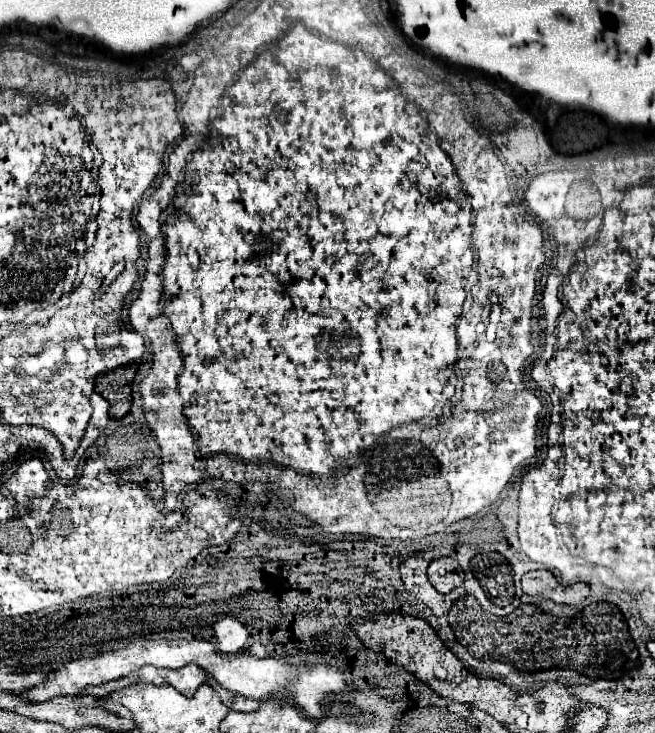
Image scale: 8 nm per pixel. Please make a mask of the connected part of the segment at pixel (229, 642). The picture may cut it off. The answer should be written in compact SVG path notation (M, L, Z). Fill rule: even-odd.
M224 617L214 623L214 633L218 639L218 651L222 653L240 653L250 637L246 627L234 617Z

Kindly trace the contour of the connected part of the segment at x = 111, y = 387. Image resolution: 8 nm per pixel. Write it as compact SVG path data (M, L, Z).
M140 363L124 365L110 373L102 373L96 377L94 391L100 393L110 403L110 415L114 419L124 417L132 407L132 381L136 377Z

